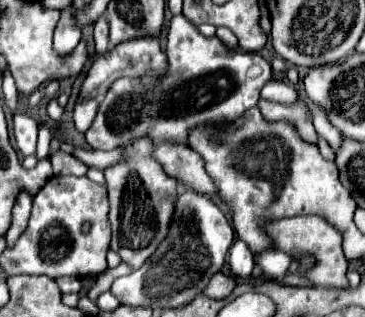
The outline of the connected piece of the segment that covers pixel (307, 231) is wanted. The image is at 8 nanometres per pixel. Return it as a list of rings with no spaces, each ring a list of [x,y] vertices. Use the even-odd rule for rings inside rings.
[[[297,216],[297,218],[283,218],[279,222],[265,224],[267,234],[273,238],[275,246],[283,252],[287,252],[293,260],[303,260],[305,256],[311,256],[315,262],[305,272],[305,278],[311,280],[315,286],[325,288],[349,288],[347,280],[348,261],[342,249],[342,236],[335,228],[330,226],[319,216]]]

